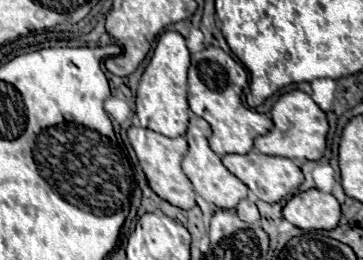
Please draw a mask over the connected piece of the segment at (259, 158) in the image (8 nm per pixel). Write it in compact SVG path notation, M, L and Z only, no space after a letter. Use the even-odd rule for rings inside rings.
M250 151L244 155L224 155L222 157L224 167L234 173L258 199L274 203L280 199L286 199L290 195L294 195L300 187L300 183L304 181L304 175L300 171L300 167L286 157L270 157L270 155L262 155L258 151Z

